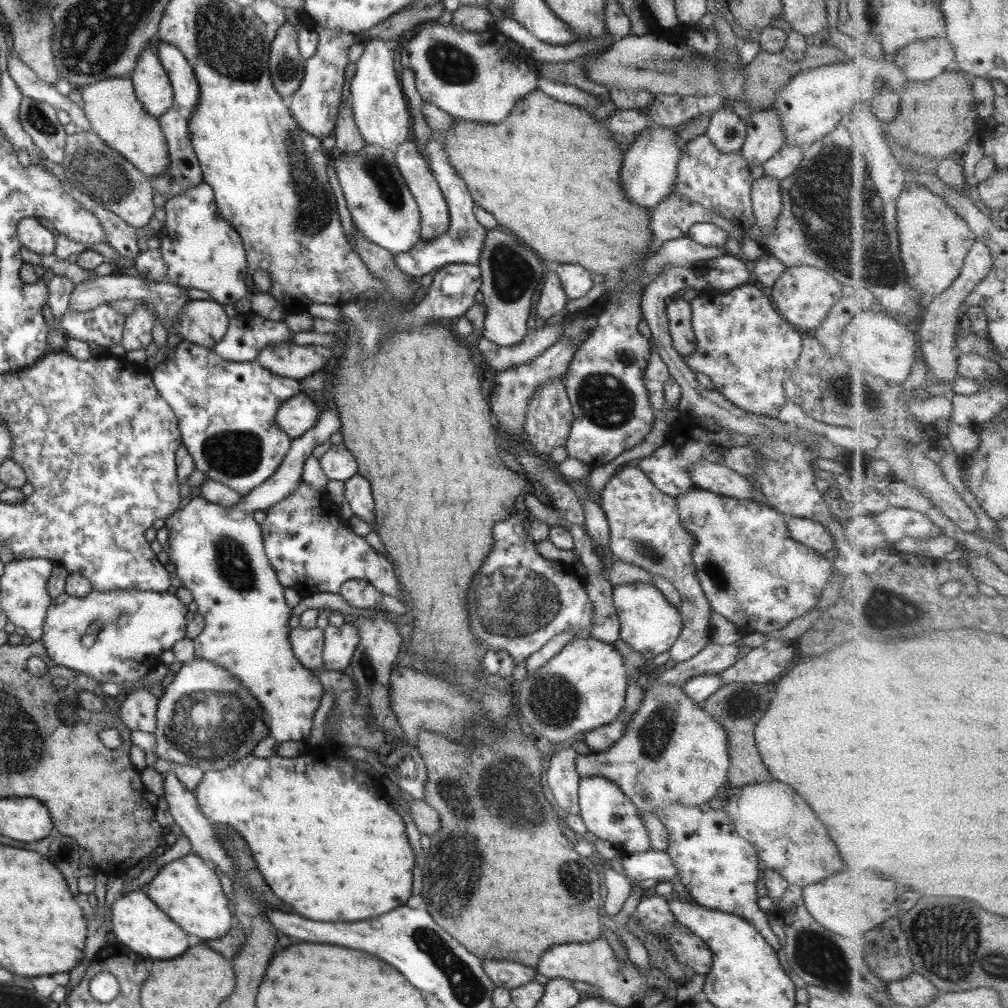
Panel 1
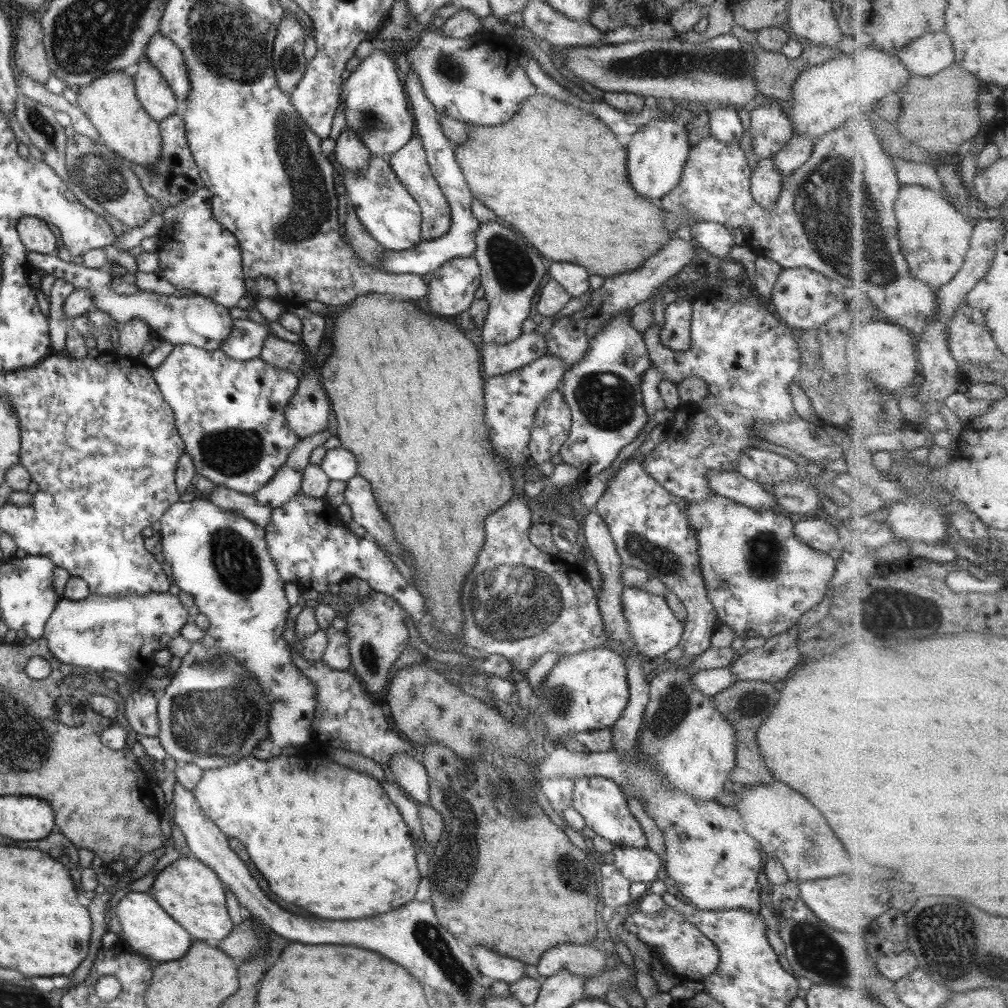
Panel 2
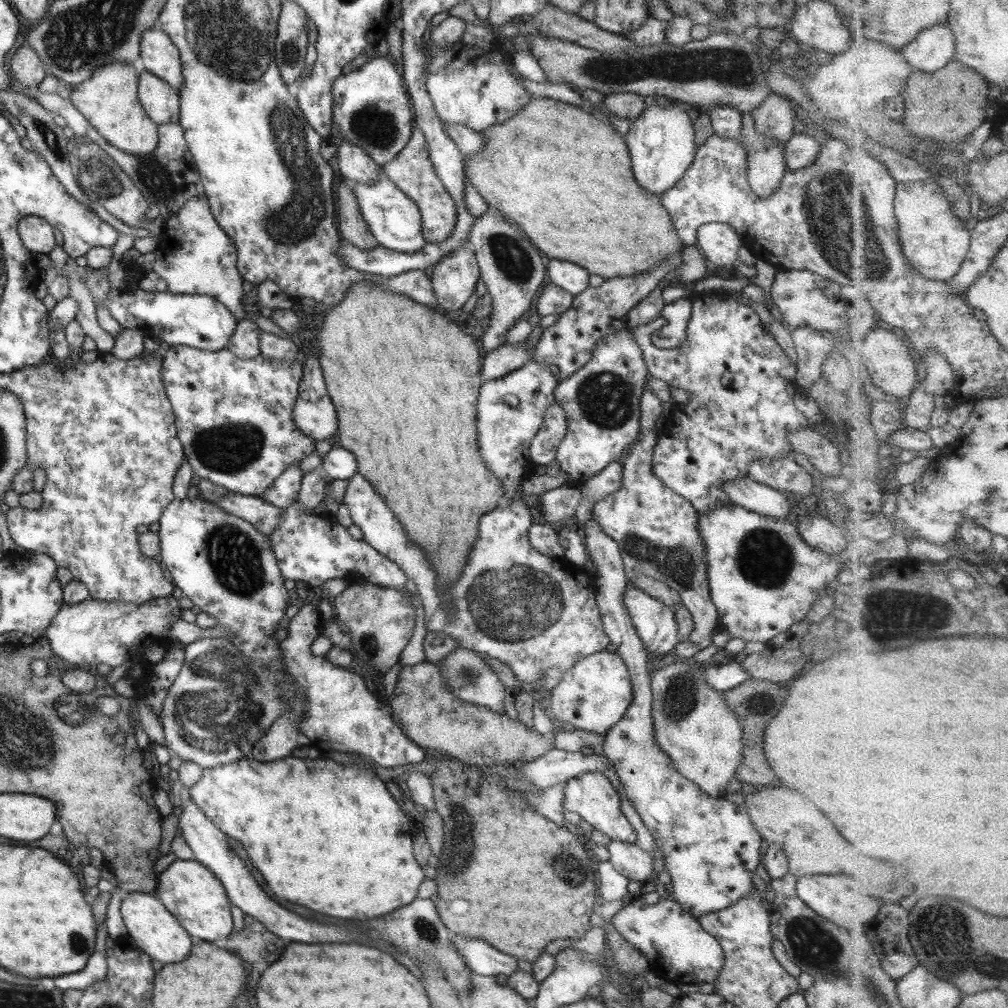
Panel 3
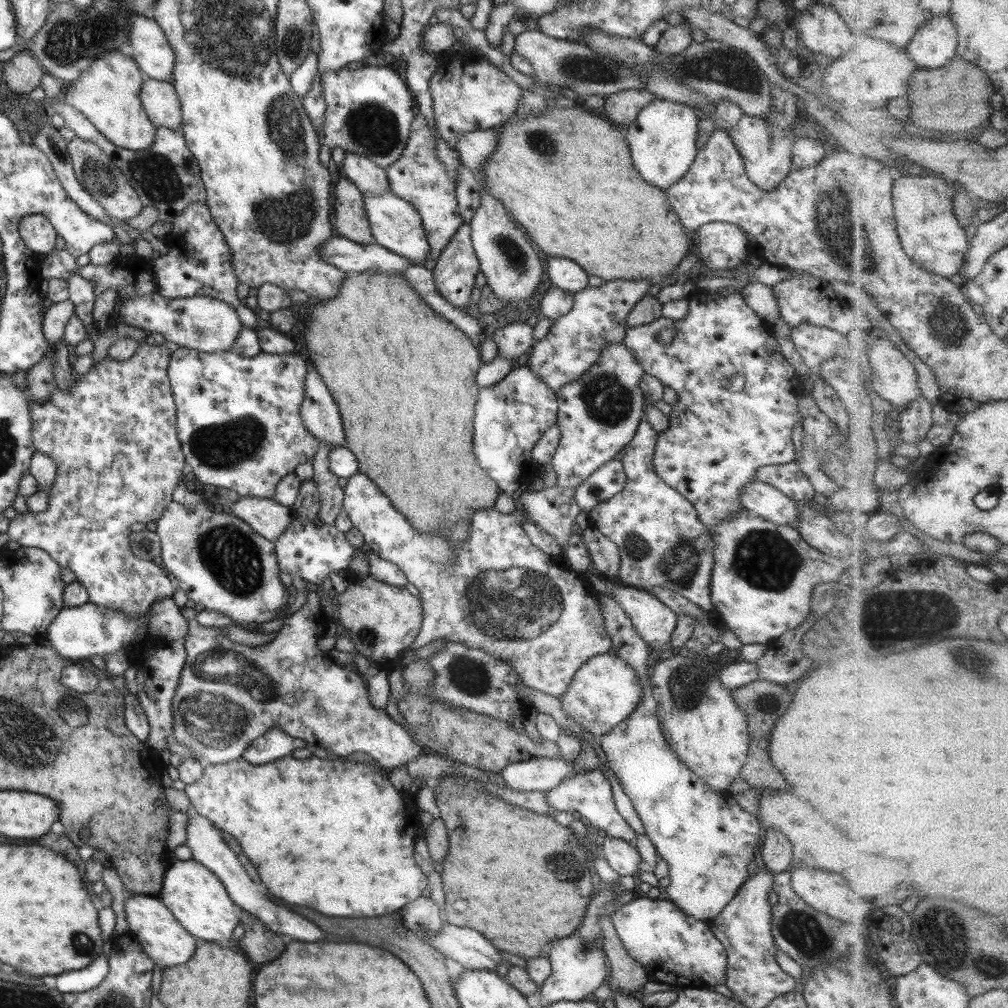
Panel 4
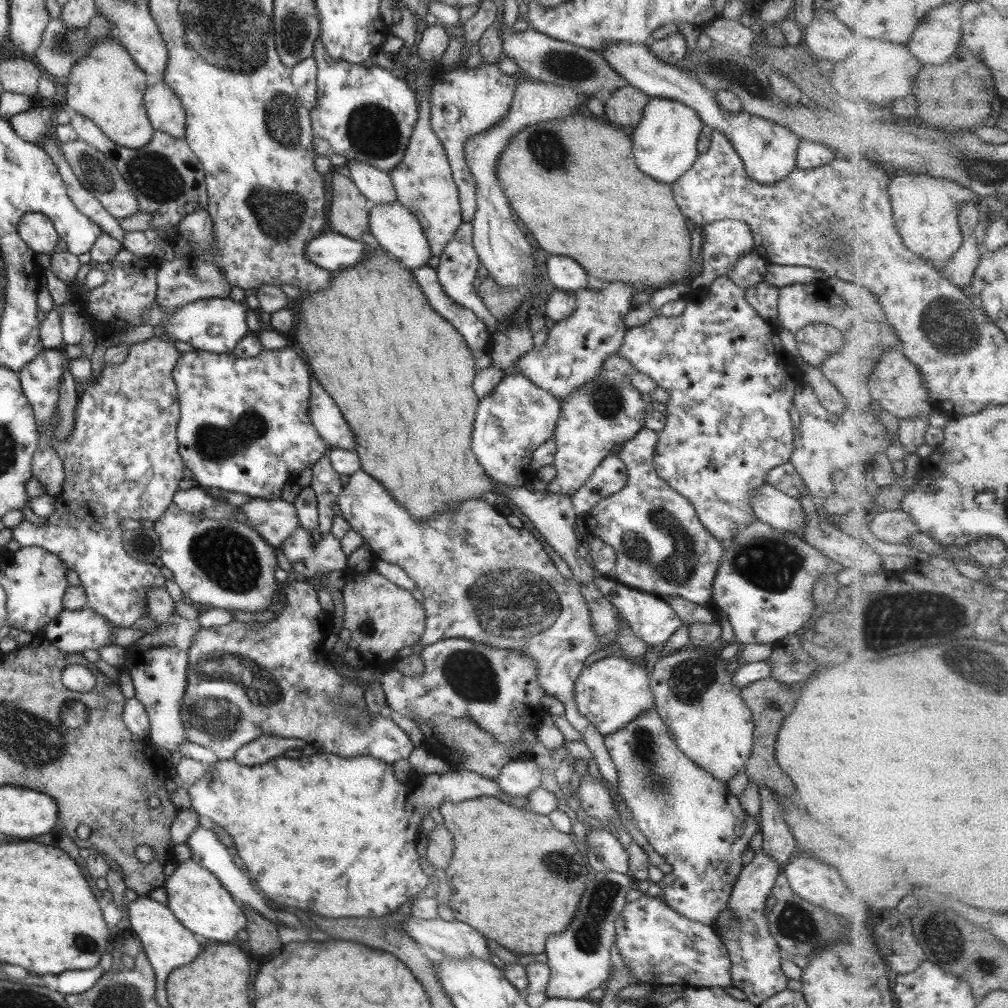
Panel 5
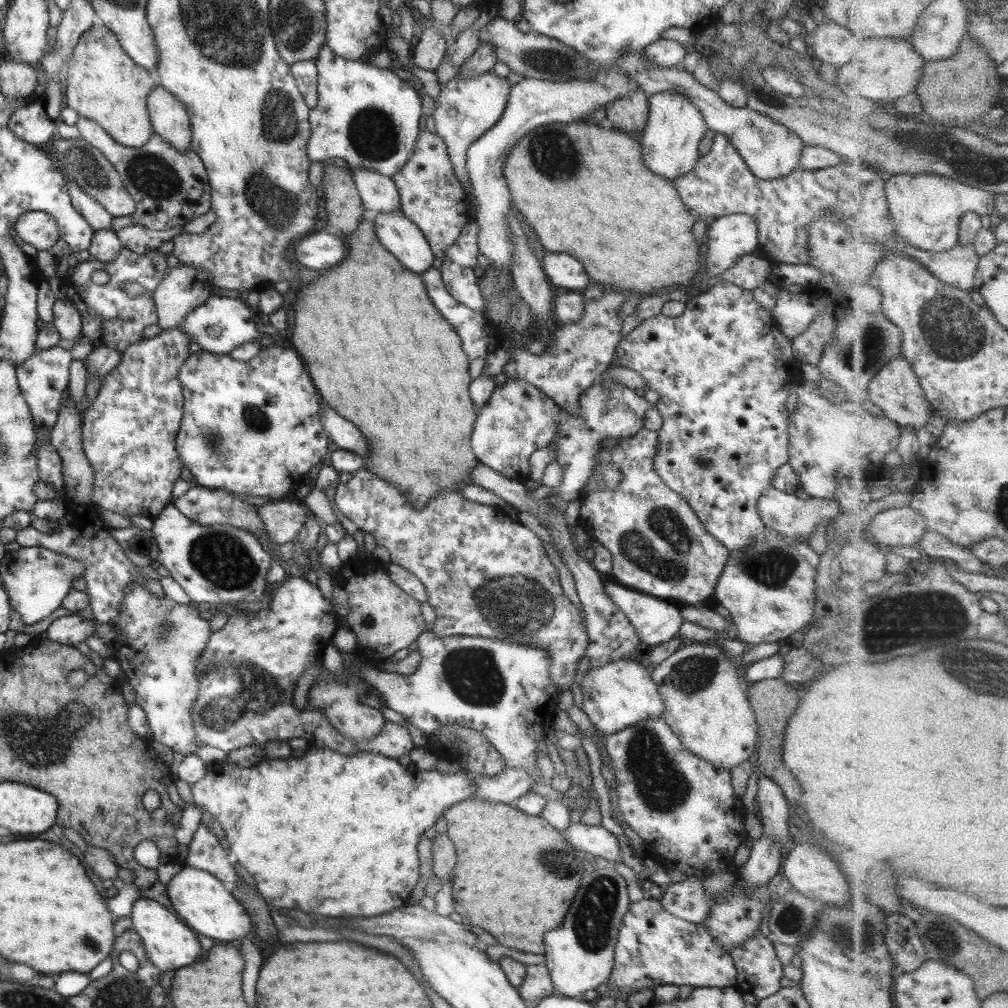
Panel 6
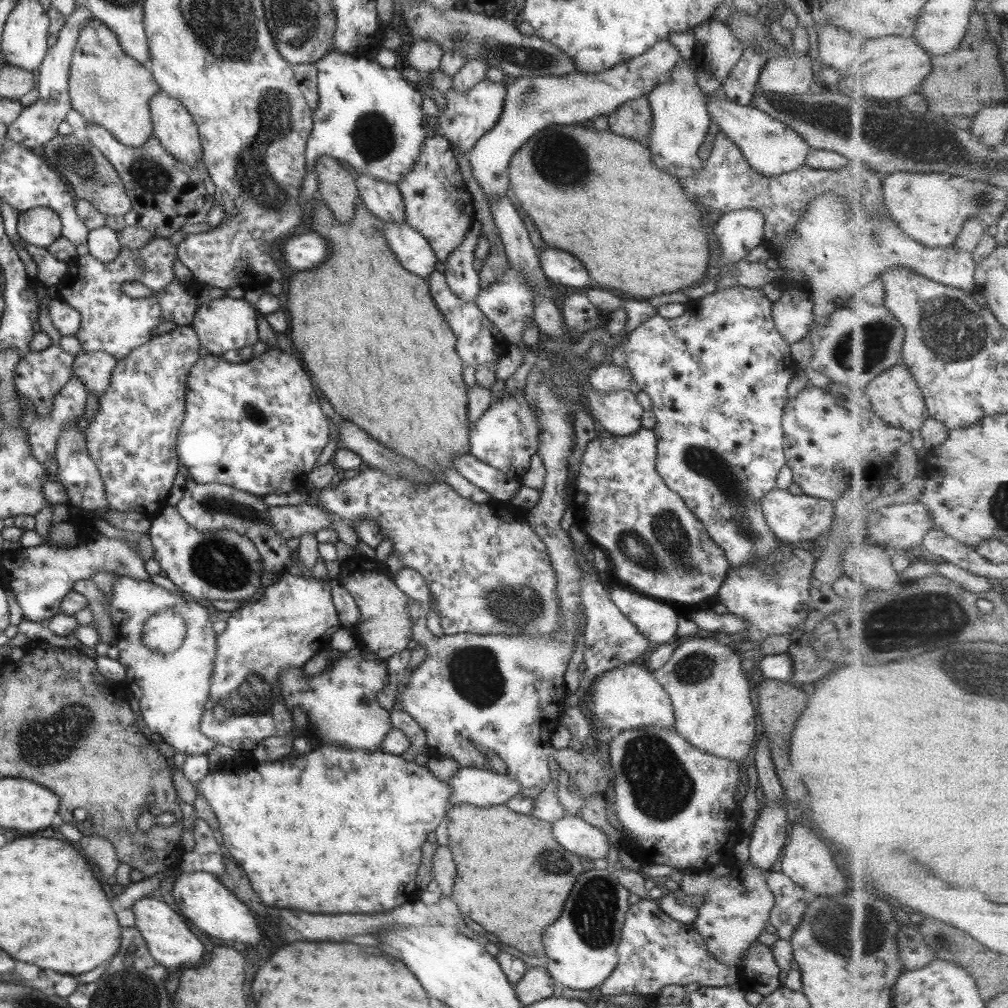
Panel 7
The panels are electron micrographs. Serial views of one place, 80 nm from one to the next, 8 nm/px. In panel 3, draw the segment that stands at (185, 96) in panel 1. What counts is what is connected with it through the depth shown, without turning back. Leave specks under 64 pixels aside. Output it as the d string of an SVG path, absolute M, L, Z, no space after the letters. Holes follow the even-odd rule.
M159 26L140 32L138 56L144 70L178 92L182 85L179 53Z

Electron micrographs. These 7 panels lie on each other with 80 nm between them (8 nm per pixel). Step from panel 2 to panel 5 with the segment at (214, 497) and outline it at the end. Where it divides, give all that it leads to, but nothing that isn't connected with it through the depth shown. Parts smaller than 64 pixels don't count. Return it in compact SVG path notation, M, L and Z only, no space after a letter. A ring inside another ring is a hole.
M251 499L239 506L241 519L269 545L278 548L298 527L296 508L283 499Z

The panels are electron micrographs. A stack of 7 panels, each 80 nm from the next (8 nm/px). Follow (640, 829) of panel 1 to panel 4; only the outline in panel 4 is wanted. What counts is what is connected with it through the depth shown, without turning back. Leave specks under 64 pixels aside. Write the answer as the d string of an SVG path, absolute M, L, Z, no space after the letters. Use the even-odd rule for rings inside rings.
M599 768L568 774L557 783L557 786L543 791L546 804L550 810L563 812L578 812L585 823L591 823L594 828L603 830L607 835L624 841L632 842L636 834L616 811L609 781L603 776Z

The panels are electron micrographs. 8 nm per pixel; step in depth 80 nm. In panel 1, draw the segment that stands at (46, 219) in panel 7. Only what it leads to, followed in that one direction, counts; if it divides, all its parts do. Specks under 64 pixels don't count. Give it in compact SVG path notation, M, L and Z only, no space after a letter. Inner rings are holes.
M22 218L17 221L16 235L22 248L39 256L52 254L56 238L36 218Z

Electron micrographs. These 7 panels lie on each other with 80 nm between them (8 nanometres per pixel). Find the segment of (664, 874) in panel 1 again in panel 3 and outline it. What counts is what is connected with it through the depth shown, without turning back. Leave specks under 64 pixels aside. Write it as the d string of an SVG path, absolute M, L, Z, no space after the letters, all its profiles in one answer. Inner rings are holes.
M611 840L606 848L609 853L608 861L612 864L615 872L624 878L644 884L654 876L652 856L635 846L635 843Z

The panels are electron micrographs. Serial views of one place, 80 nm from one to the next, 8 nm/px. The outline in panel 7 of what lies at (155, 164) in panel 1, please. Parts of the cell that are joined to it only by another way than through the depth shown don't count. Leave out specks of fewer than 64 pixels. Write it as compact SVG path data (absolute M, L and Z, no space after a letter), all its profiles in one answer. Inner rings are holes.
M87 19L79 29L68 70L68 95L71 108L88 124L107 130L122 146L137 148L152 135L149 99L160 91L147 64L133 60L125 54L112 33L100 20Z

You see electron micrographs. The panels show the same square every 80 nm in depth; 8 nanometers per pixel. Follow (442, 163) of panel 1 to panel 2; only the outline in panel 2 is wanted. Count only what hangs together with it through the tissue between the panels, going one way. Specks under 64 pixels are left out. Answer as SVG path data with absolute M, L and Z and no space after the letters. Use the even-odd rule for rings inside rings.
M410 68L402 79L406 96L411 103L411 110L413 110L414 134L421 138L421 146L423 146L425 152L425 160L428 168L450 208L450 227L442 237L420 241L408 250L391 251L384 249L381 252L379 265L381 265L381 269L386 273L414 274L421 277L423 274L427 274L427 272L433 273L443 262L447 262L447 260L471 256L475 250L474 232L479 228L480 222L472 215L470 209L472 195L465 183L461 169L459 169L457 162L455 162L455 145L447 140L443 132L441 132L439 122L437 122L438 114L434 106L427 100L425 94L423 94L419 77Z

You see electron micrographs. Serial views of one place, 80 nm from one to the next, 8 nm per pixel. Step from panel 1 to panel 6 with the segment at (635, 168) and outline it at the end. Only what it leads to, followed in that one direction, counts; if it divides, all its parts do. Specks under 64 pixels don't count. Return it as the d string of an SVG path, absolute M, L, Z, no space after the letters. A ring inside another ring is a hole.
M659 91L648 96L648 116L639 142L641 162L651 172L673 181L693 170L699 161L699 142L707 131L701 111L675 91Z

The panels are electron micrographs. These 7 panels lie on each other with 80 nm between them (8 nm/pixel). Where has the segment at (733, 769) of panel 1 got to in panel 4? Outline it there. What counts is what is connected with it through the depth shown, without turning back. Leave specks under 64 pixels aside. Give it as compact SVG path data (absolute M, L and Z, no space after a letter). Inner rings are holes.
M759 678L741 688L733 689L732 697L735 699L736 705L745 713L748 724L748 753L738 776L745 780L749 786L762 788L764 791L787 790L789 784L783 780L783 776L772 765L768 755L768 747L773 724L789 708L793 695L785 689L785 685L778 685Z

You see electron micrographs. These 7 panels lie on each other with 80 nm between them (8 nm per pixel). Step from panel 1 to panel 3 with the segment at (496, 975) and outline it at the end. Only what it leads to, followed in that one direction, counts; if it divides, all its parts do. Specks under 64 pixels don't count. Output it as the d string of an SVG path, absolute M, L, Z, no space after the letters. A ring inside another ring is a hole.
M450 932L450 946L459 955L469 971L479 976L493 976L504 974L509 976L517 965L514 958L497 952L487 942L479 938L463 938Z

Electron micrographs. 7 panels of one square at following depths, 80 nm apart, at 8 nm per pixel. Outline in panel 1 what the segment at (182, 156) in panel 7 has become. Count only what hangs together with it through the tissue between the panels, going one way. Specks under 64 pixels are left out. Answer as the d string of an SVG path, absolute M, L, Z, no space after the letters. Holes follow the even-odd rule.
M154 37L144 47L144 51L136 58L136 63L129 80L131 80L137 100L155 119L170 109L173 104L172 88L163 67L156 55L156 44L159 39Z

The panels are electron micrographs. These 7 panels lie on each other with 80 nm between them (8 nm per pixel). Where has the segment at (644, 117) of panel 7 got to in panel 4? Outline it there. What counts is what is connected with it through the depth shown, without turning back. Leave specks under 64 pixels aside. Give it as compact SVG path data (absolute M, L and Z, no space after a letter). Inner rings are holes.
M629 89L607 95L603 99L603 112L612 123L631 125L637 113L653 100L653 95L645 89Z

